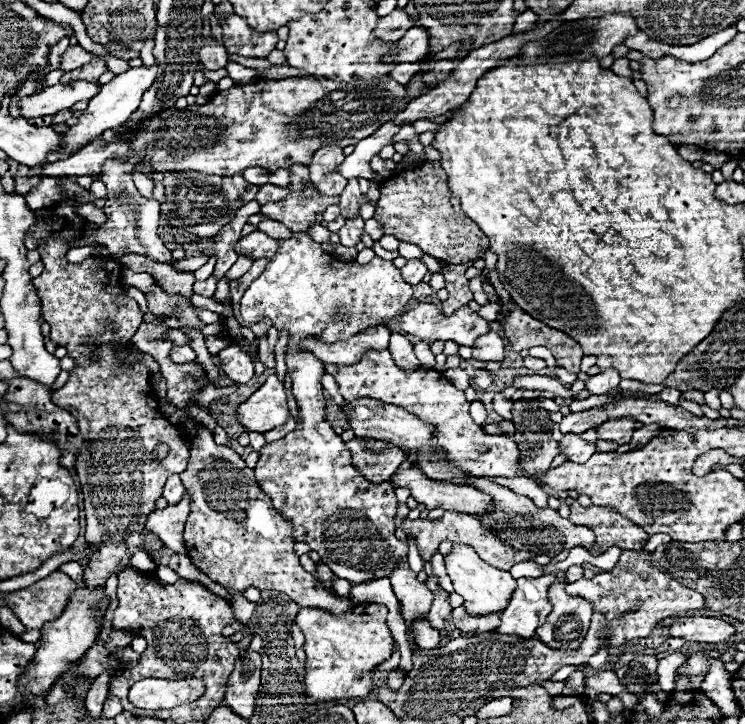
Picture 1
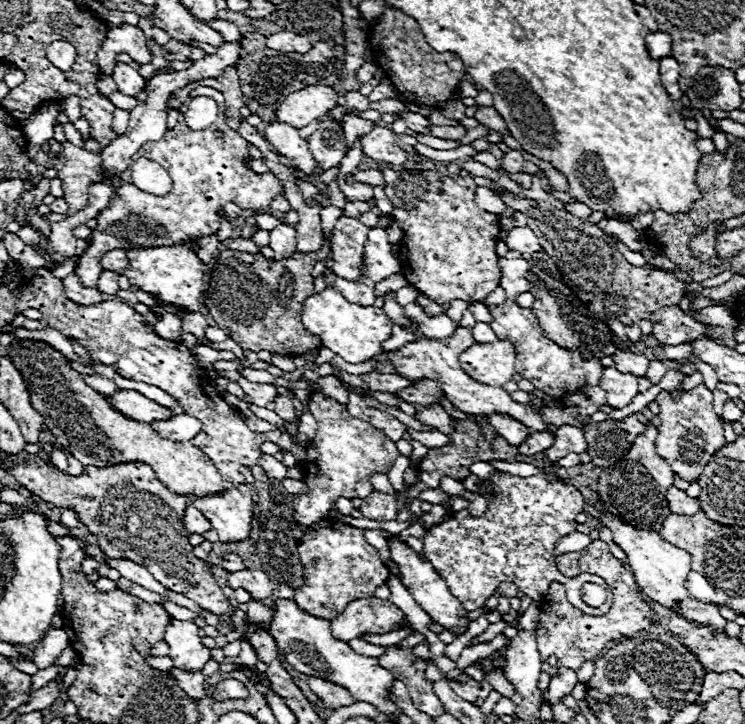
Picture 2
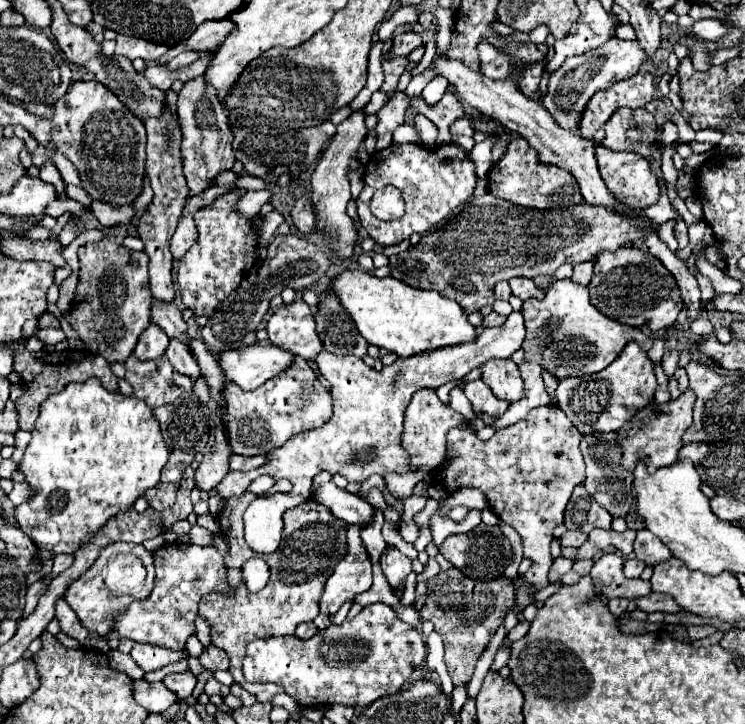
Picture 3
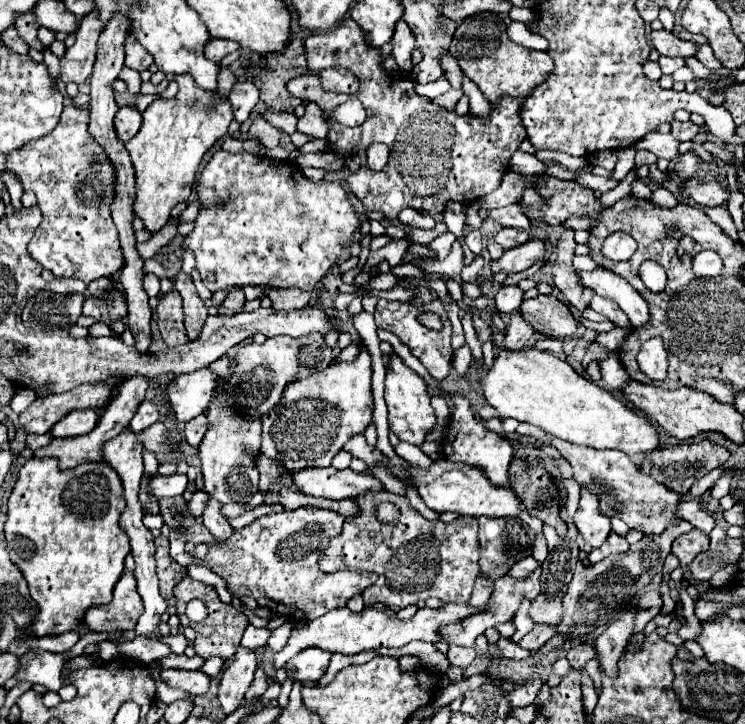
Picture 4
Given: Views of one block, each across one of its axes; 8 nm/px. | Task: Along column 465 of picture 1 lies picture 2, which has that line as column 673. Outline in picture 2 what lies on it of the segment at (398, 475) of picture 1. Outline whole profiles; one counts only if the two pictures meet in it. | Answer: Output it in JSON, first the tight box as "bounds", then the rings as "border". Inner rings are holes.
{"bounds":[666,486,700,514],"border":[[[670,486],[668,488],[668,494],[666,494],[666,500],[668,500],[668,508],[670,512],[680,512],[680,514],[694,514],[700,510],[700,504],[696,498],[690,498],[686,496],[686,492]]]}

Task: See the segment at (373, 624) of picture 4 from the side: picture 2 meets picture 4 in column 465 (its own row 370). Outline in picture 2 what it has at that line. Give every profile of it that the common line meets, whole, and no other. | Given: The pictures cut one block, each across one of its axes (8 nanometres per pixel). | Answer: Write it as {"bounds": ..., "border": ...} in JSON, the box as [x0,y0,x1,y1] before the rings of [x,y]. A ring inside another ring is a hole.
{"bounds":[600,366,640,410],"border":[[[614,366],[604,368],[600,386],[608,394],[608,406],[618,408],[618,410],[624,408],[626,404],[630,404],[632,398],[640,392],[638,390],[638,378],[632,376],[632,374],[618,372]]]}

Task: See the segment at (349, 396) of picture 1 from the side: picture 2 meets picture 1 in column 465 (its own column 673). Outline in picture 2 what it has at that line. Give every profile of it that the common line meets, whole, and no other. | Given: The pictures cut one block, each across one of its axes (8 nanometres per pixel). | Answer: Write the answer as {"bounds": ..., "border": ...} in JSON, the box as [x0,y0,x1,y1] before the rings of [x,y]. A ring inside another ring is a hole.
{"bounds":[656,384,724,482],"border":[[[704,384],[684,392],[678,398],[674,398],[670,392],[664,390],[656,396],[656,404],[660,406],[660,420],[662,420],[662,424],[658,426],[656,452],[672,466],[672,470],[682,480],[696,482],[704,466],[708,464],[710,456],[718,452],[718,448],[722,448],[724,444],[724,430],[722,430],[724,422],[714,412],[712,392]]]}

